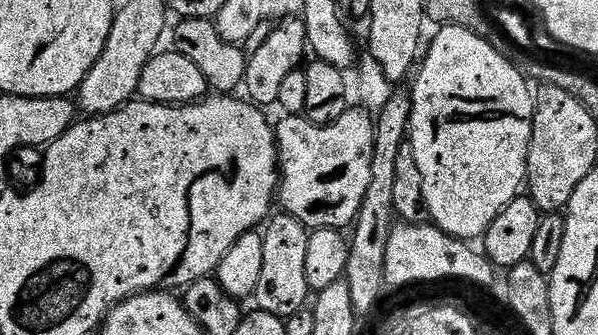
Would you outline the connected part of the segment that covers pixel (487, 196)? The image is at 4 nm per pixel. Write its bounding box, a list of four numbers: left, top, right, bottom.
[407,24,535,242]

